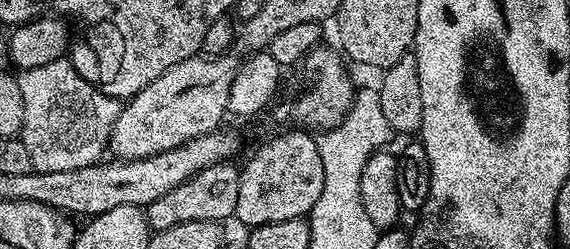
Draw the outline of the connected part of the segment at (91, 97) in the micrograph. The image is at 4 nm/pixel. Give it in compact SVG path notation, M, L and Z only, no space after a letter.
M68 57L50 61L50 65L38 65L38 69L20 71L18 78L26 104L24 127L18 137L26 145L35 170L62 173L66 169L90 167L105 158L114 121L120 116L121 100L90 85Z

